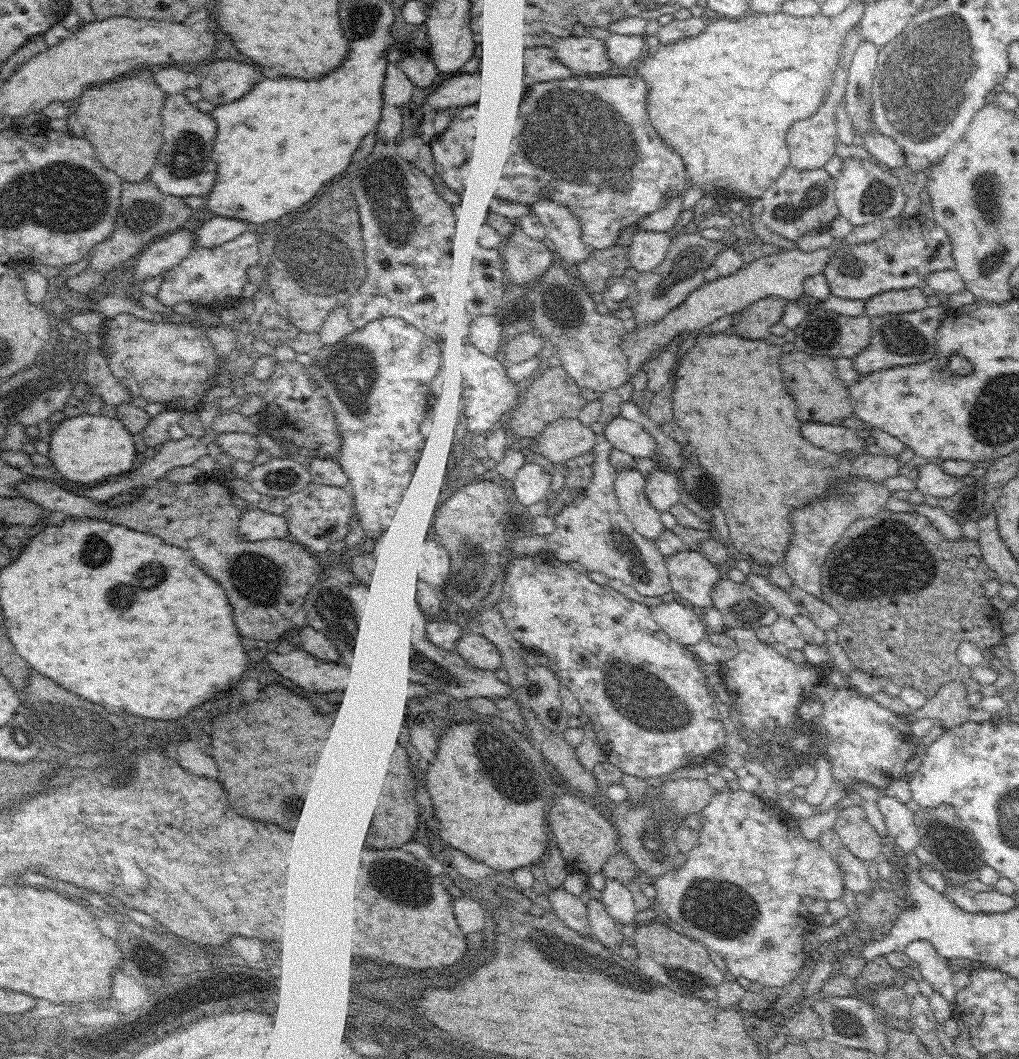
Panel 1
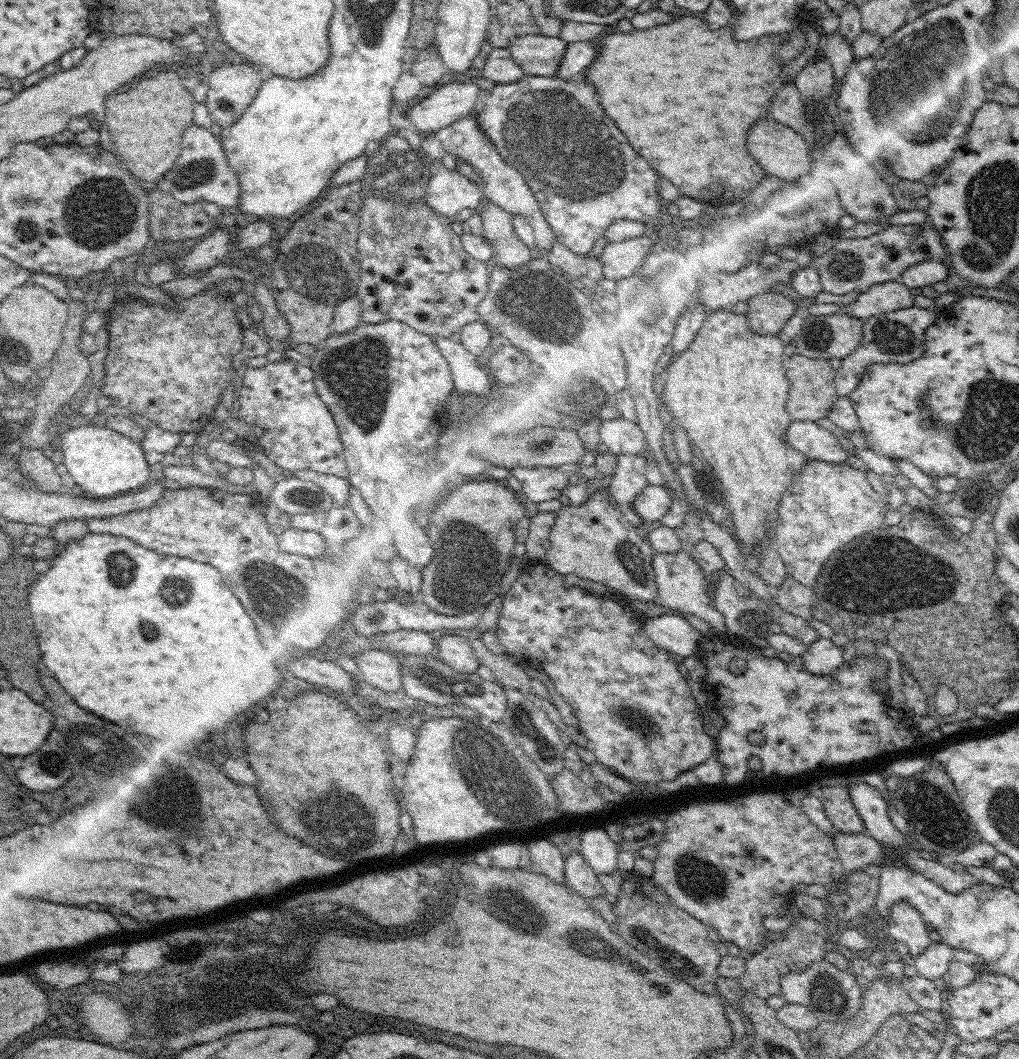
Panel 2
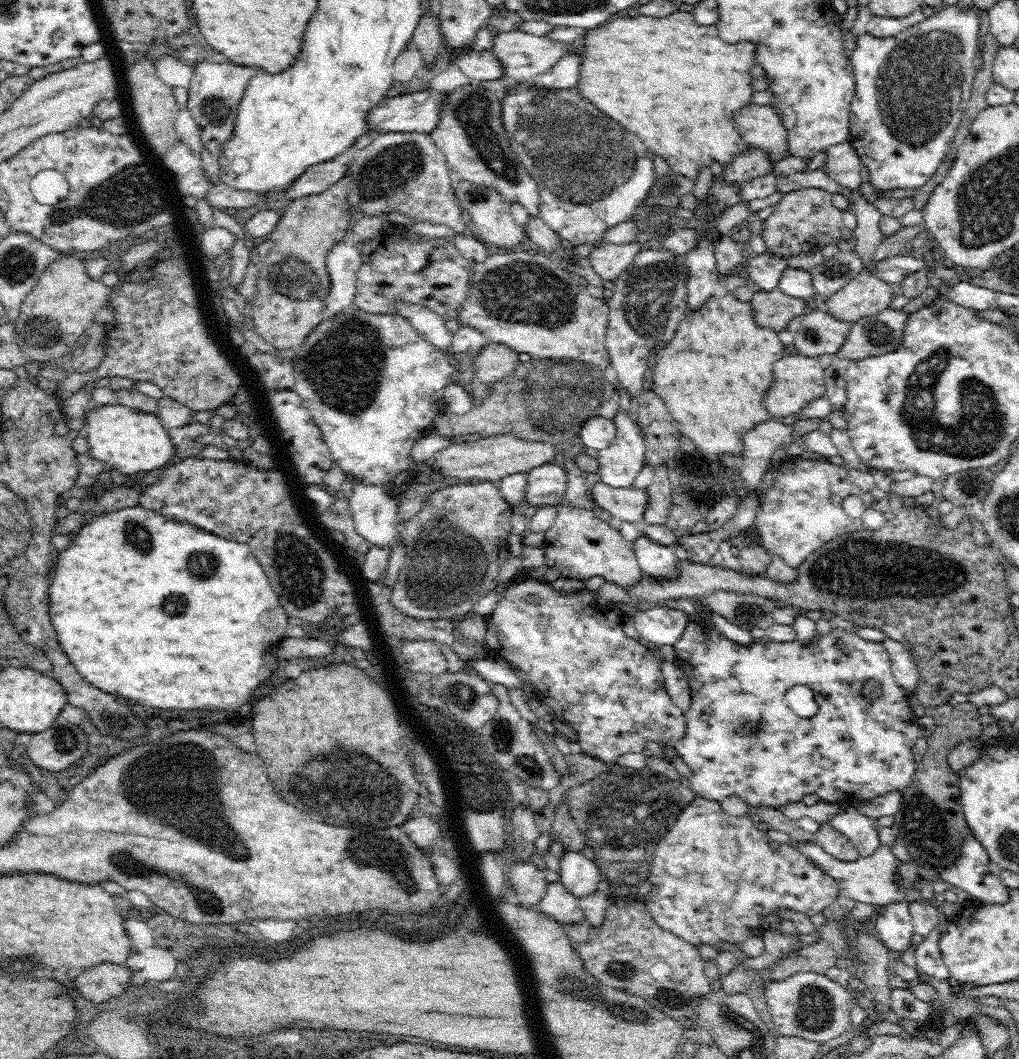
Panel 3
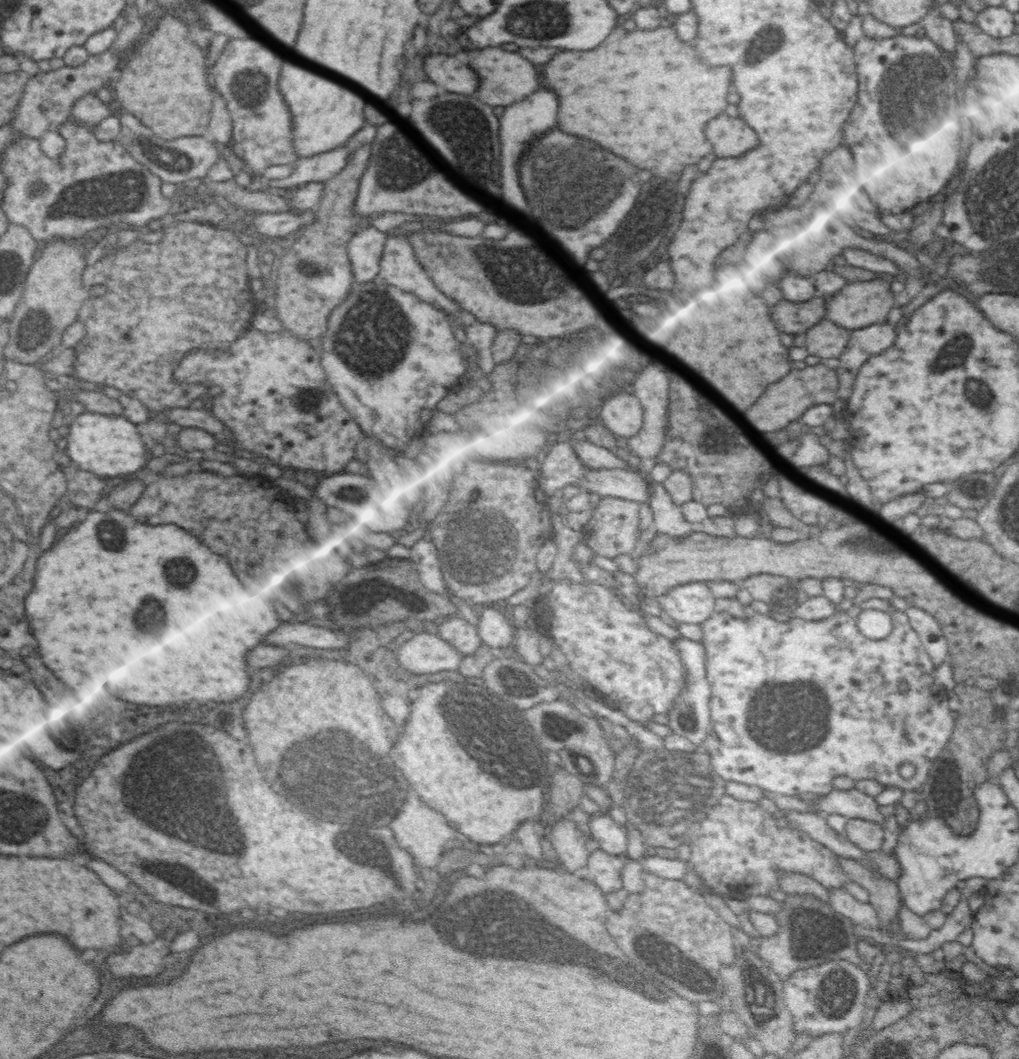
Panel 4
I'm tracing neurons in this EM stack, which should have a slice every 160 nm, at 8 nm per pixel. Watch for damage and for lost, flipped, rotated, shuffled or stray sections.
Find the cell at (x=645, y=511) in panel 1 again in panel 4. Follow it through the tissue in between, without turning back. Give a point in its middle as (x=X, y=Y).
(x=652, y=388)

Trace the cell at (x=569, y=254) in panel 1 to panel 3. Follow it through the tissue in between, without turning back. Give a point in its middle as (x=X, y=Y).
(x=476, y=146)

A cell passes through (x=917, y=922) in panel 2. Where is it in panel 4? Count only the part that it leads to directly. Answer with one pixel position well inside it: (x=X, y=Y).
(x=934, y=861)

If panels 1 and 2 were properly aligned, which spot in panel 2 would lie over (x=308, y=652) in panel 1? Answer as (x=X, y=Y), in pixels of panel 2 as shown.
(x=343, y=665)

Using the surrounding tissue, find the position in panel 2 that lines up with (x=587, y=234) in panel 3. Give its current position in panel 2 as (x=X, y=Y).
(x=590, y=240)

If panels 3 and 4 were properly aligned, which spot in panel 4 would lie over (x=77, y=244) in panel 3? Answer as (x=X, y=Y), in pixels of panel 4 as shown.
(x=59, y=247)

